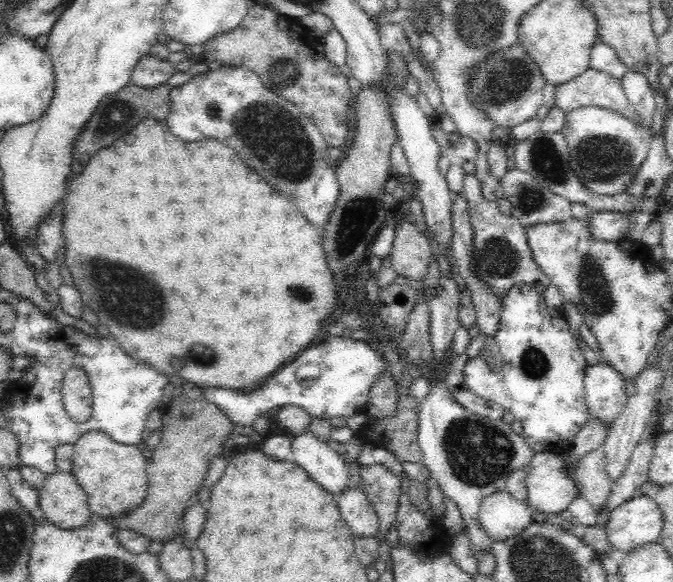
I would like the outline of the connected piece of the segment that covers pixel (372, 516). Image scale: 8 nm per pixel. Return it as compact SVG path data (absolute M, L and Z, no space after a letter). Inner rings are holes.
M352 488L346 496L336 498L336 502L354 540L378 540L380 520L358 488Z

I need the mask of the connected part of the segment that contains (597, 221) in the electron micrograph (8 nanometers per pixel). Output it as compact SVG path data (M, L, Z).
M594 212L588 218L588 234L596 242L618 242L628 230L628 216L618 212Z

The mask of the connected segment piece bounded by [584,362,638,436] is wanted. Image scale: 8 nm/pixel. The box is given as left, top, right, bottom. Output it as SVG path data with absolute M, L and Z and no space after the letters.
M600 362L600 364L588 364L586 366L586 372L584 372L584 396L586 396L586 408L588 408L588 420L598 420L602 424L602 428L606 430L606 436L608 436L608 430L614 426L614 422L624 414L628 402L630 402L630 396L628 396L628 386L636 386L636 378L638 376L622 376L620 372L616 372L612 366L608 366L606 362Z

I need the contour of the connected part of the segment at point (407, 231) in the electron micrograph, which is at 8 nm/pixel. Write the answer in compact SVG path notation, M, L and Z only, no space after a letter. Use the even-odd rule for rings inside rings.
M406 218L406 224L398 228L394 236L394 246L390 254L392 268L398 276L404 276L408 280L426 280L432 256L430 250L432 248L428 244L428 238L422 234L422 230L410 224L410 218Z

